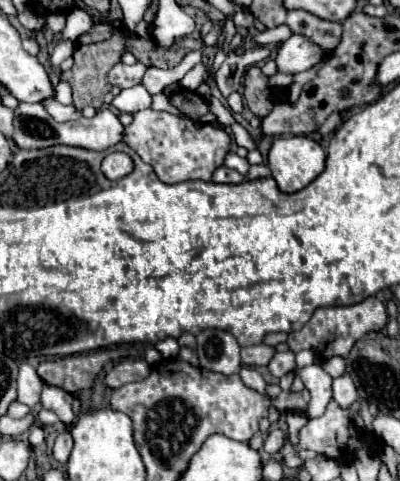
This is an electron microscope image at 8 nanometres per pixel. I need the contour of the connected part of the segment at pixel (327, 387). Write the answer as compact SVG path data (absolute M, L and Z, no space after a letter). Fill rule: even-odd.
M310 365L300 369L300 377L310 391L310 405L306 415L308 417L322 417L326 405L332 401L332 377L320 369L320 365Z

